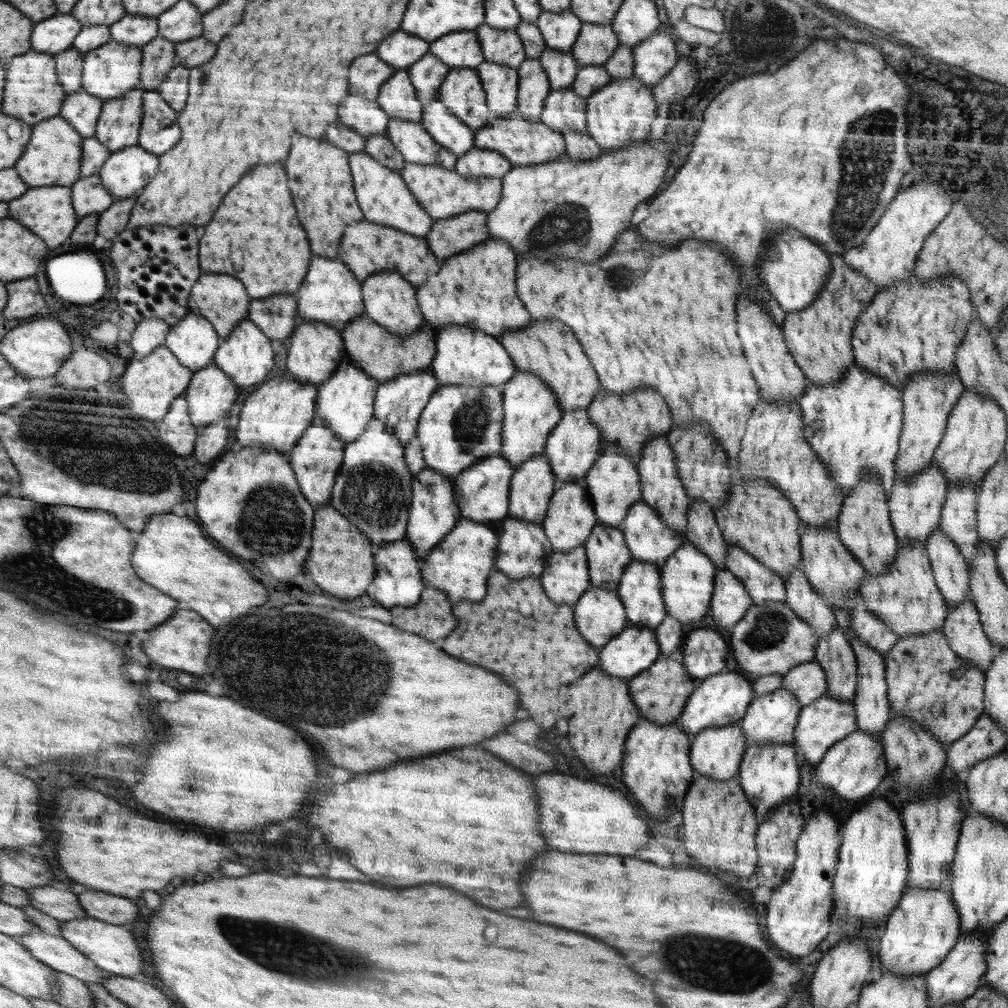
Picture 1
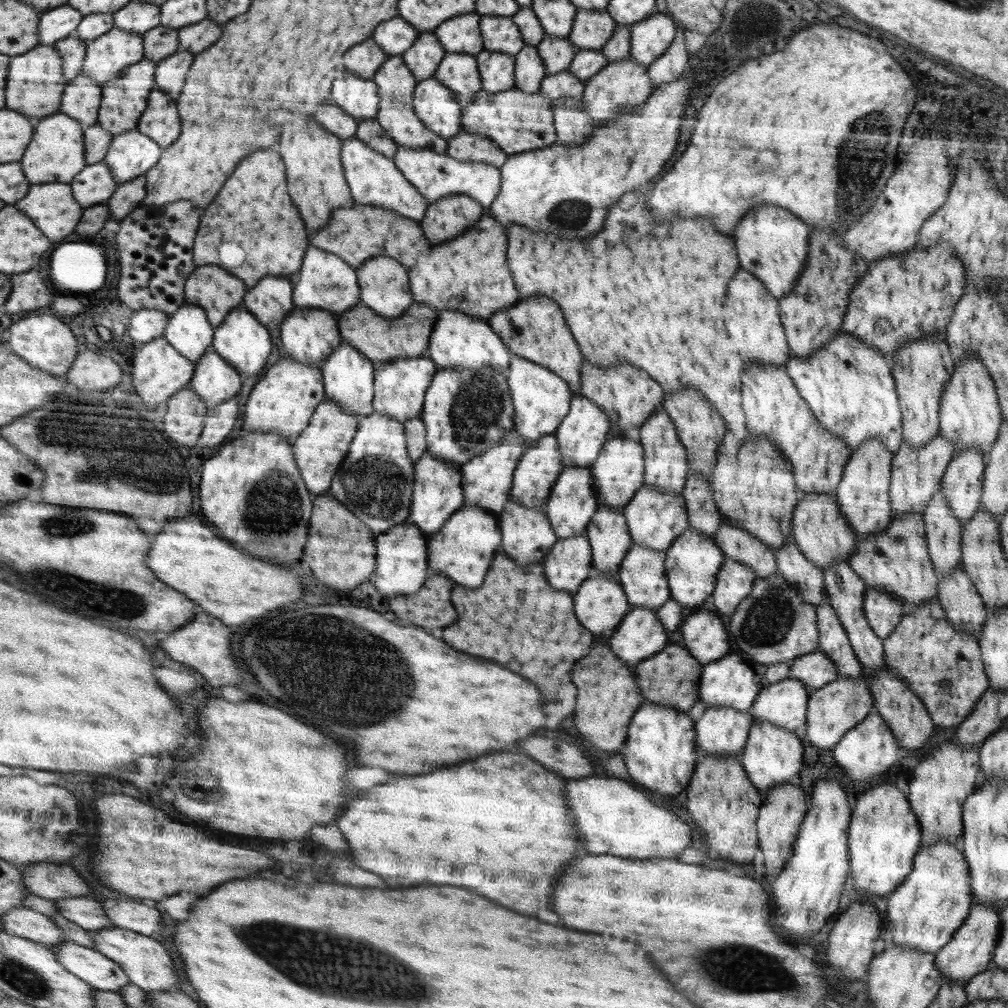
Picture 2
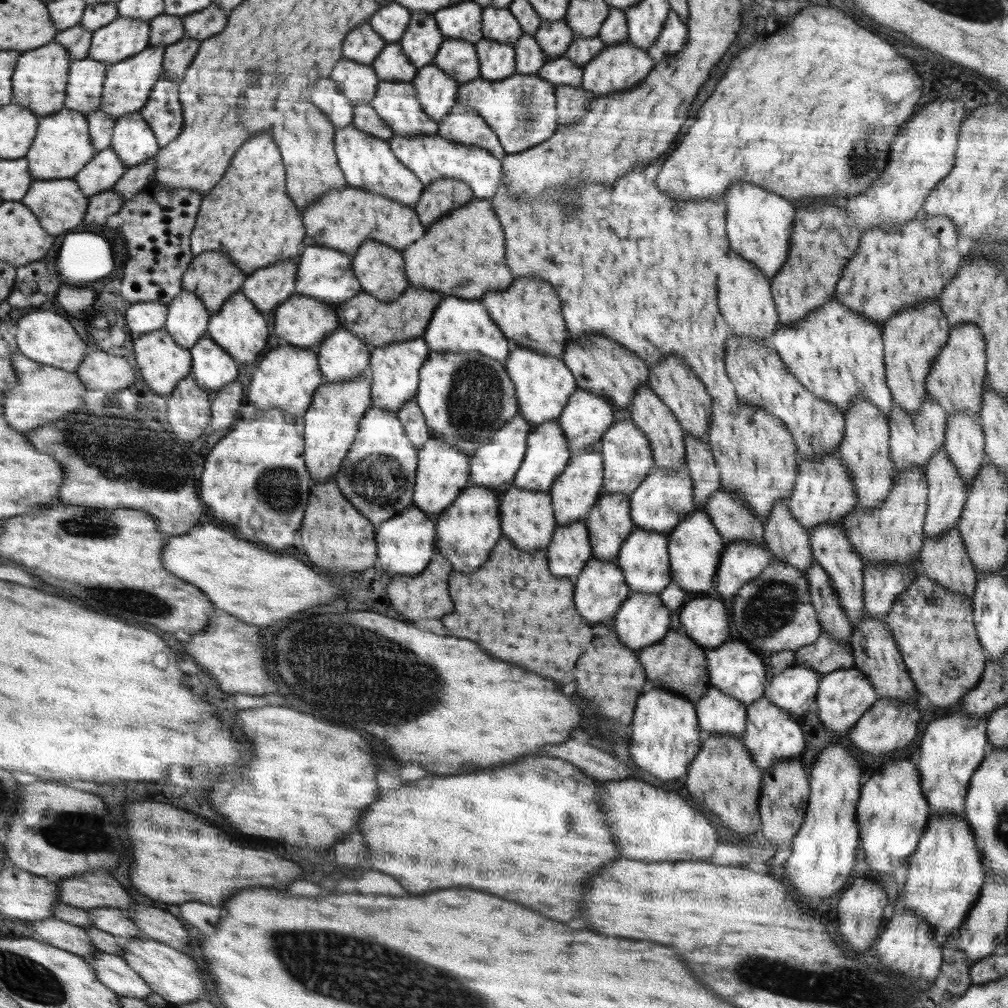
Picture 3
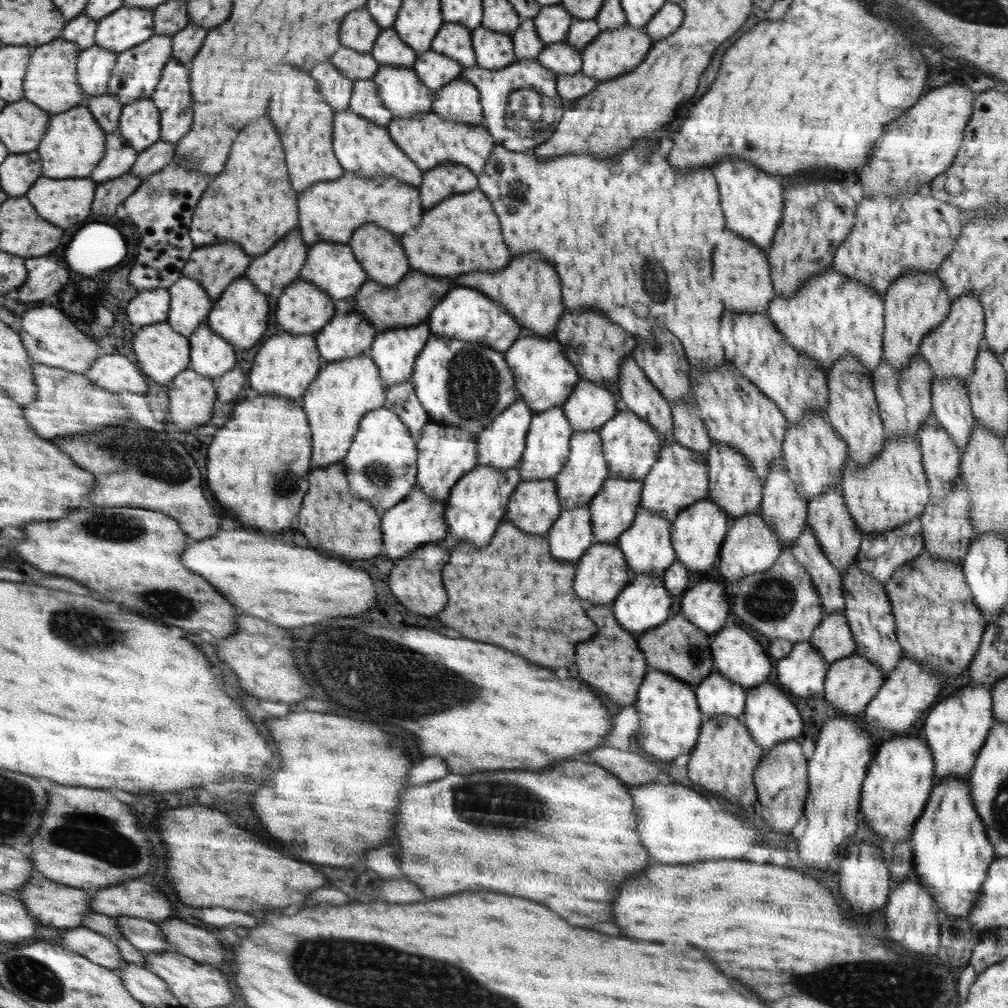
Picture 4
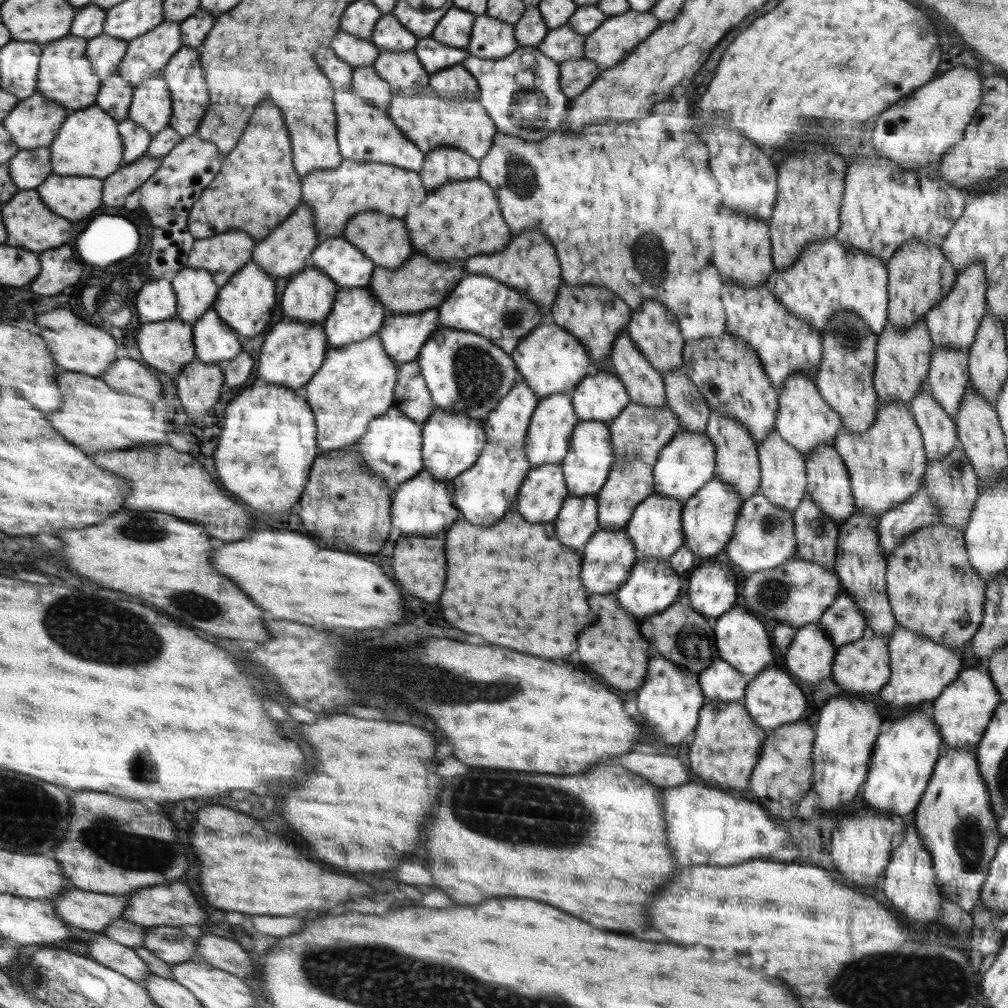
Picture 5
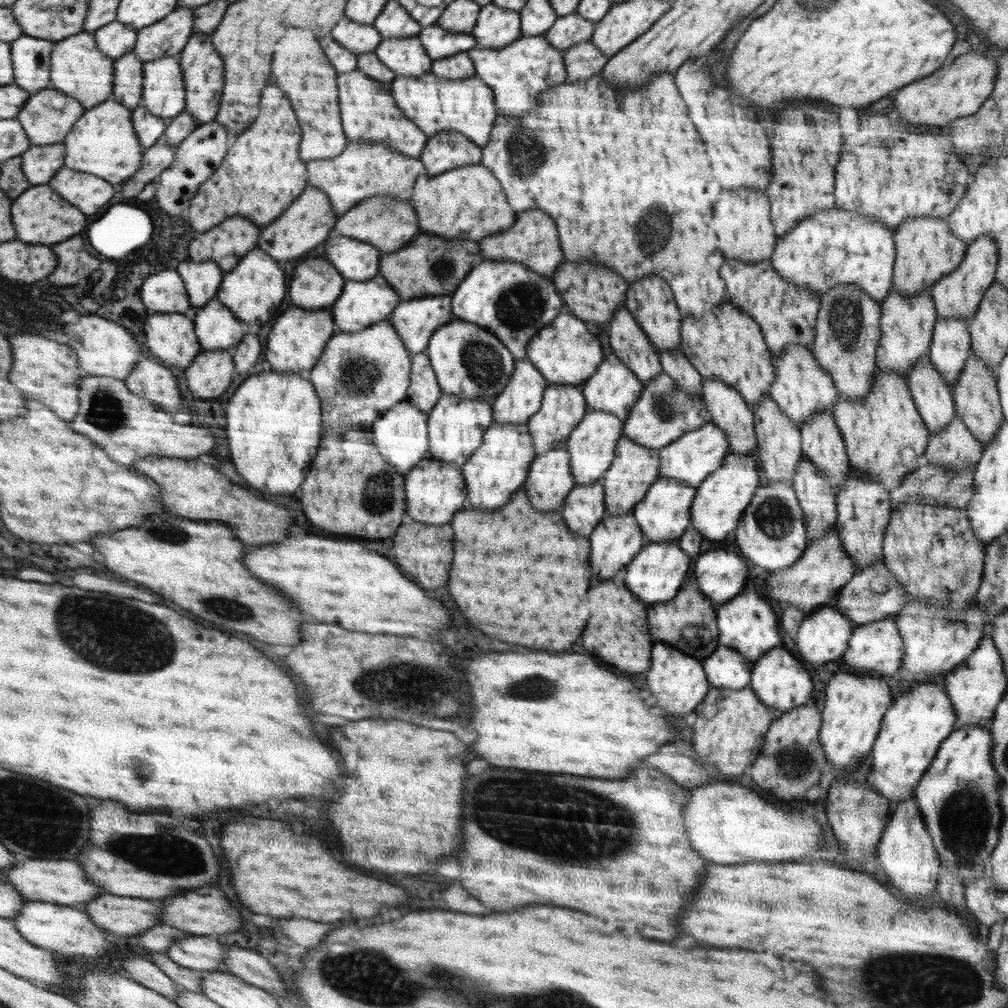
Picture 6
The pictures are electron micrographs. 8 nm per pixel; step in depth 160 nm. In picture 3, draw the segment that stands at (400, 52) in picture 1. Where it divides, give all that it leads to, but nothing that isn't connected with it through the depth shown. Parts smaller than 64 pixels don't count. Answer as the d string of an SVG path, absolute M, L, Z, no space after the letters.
M392 2L392 4L386 4L382 8L382 12L378 12L370 20L370 24L372 24L372 28L376 28L376 32L380 32L380 36L385 41L391 43L402 39L410 20L411 12L409 8L400 6L398 2Z

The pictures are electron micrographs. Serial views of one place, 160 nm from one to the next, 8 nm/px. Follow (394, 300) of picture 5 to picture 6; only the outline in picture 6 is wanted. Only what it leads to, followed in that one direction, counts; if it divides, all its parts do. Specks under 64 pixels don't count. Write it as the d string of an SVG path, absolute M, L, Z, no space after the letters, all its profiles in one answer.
M419 231L406 247L382 256L379 274L392 284L400 296L400 302L404 302L432 295L451 295L475 266L484 260L481 246L476 241L450 240L434 233Z

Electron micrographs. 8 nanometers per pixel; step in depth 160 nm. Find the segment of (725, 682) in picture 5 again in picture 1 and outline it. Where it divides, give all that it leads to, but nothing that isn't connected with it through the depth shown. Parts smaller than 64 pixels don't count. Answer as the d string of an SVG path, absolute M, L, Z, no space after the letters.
M739 723L703 728L691 741L691 765L696 775L704 774L714 780L736 777L745 751L745 734Z

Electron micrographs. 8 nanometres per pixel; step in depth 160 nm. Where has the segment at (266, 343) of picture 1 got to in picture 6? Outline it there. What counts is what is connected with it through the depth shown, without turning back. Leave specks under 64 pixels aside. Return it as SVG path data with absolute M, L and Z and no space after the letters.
M256 246L254 250L247 252L234 270L224 275L223 284L216 298L224 303L237 316L237 319L247 320L247 323L252 324L260 318L260 322L264 324L274 316L274 312L286 298L284 272L278 268L276 259Z

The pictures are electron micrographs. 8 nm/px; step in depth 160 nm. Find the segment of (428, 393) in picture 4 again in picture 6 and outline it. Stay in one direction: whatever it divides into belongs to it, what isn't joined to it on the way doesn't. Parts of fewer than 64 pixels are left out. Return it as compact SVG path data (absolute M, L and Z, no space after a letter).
M453 318L432 336L432 348L427 348L430 364L434 369L442 394L452 393L471 399L487 401L489 405L511 380L515 372L515 357L495 336L472 321Z

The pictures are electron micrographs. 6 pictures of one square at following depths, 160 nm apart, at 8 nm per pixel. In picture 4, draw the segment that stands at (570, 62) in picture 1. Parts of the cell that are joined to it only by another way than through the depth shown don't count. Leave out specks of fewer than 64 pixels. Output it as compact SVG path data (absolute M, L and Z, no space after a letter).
M560 2L550 6L541 6L533 21L539 39L549 45L565 40L573 19L574 17Z

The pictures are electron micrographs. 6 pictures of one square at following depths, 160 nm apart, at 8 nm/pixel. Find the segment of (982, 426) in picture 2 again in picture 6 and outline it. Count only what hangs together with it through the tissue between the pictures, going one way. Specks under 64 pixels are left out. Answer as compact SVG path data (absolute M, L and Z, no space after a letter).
M990 235L975 238L968 246L958 268L939 278L930 290L937 310L937 318L964 319L968 322L976 312L986 289L995 282L996 267L999 264L999 250Z

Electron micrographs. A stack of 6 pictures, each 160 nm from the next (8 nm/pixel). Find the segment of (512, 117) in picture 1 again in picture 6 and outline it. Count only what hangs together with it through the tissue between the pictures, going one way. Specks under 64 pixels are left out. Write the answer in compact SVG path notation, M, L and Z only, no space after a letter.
M544 35L520 36L502 48L475 45L469 50L469 55L475 75L492 89L498 115L521 117L528 109L540 104L540 96L548 92L548 88L556 88L567 80L563 52L553 47Z

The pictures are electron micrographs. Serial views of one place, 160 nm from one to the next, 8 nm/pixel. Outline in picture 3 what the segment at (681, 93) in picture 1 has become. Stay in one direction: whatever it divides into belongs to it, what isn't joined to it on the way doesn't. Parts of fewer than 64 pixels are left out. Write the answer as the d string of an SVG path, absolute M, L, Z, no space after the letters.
M674 11L668 13L662 30L655 41L648 47L647 53L654 65L664 62L667 56L677 55L687 42L687 26Z

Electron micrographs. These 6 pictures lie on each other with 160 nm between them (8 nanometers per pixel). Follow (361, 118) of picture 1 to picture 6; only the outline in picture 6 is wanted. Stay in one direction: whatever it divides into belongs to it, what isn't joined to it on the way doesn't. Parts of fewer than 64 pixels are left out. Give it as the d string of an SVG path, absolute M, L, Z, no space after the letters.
M349 18L340 20L340 24L336 24L336 32L330 32L330 34L339 45L356 56L374 52L383 39L373 24L360 24Z

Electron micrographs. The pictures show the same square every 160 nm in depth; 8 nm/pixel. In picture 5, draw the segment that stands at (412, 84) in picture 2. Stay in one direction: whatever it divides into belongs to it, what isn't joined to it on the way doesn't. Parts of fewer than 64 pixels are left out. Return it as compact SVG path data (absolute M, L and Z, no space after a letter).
M392 12L378 19L370 39L382 52L412 50L418 46L419 38Z

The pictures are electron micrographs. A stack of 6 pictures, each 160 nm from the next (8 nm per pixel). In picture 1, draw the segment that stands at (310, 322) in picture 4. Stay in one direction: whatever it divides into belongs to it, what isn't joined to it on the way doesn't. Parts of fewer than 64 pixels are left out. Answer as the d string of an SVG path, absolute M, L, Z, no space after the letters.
M300 323L288 338L287 373L292 373L296 379L312 384L322 384L331 378L340 366L340 358L344 352L342 338L335 328L322 323Z

